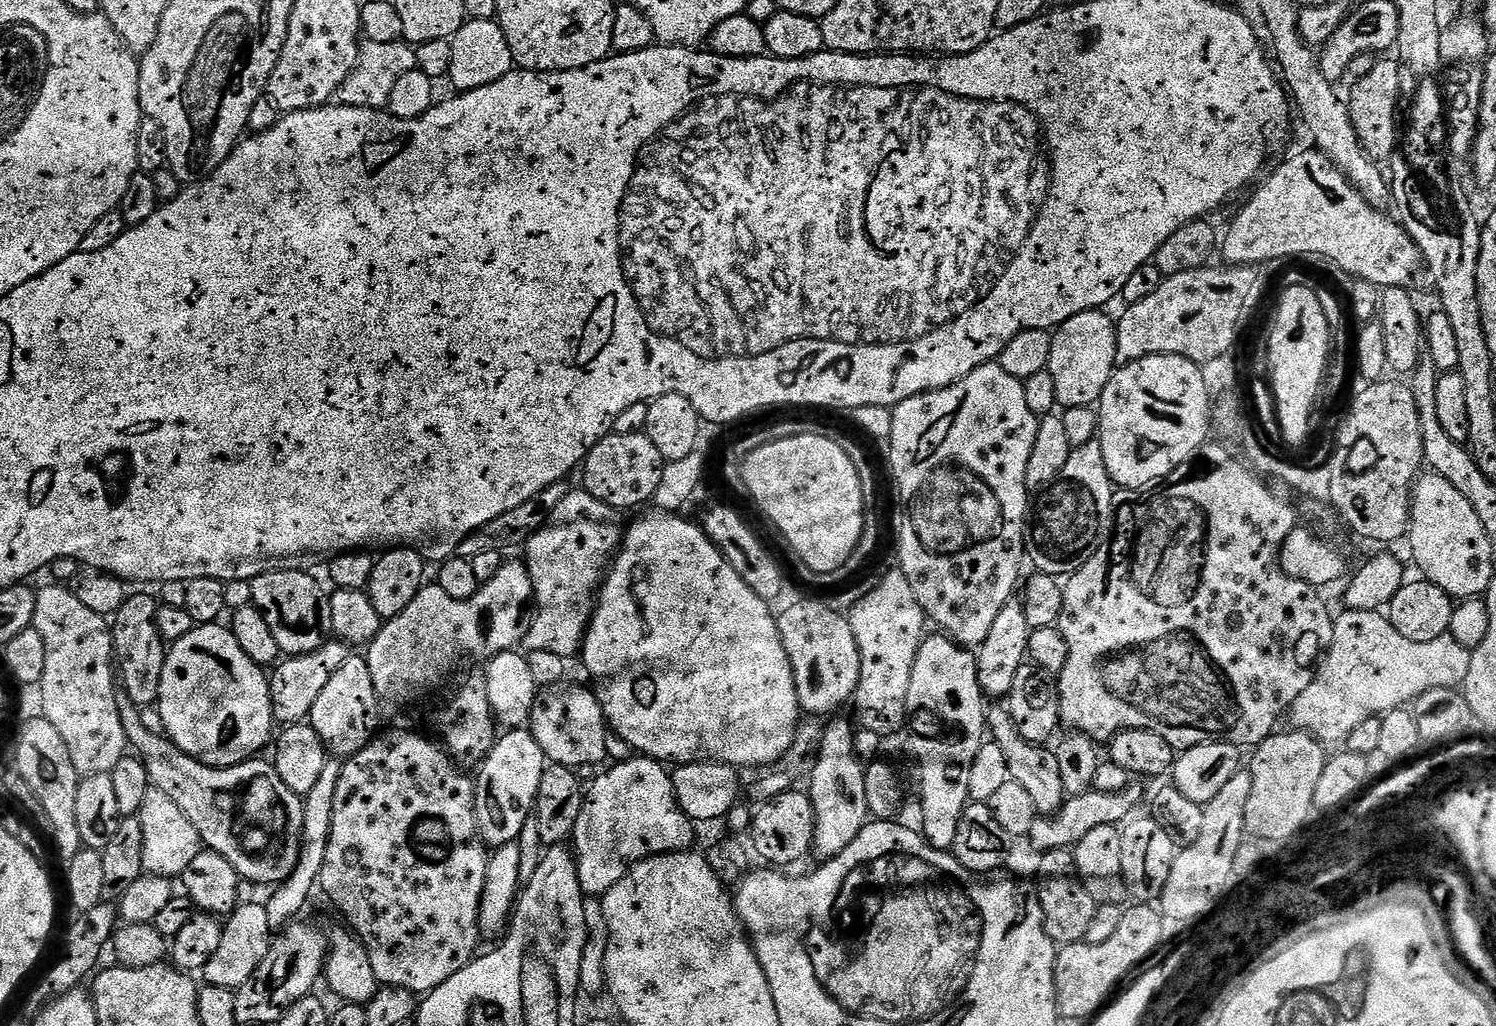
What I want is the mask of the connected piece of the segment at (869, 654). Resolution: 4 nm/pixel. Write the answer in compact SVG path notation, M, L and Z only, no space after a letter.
M899 570L886 573L852 609L847 609L846 615L850 622L850 630L854 630L854 642L858 642L860 655L860 681L854 697L856 716L860 719L859 727L866 731L874 731L883 738L889 738L895 732L903 733L908 719L906 694L910 694L914 662L918 658L918 650L926 635L926 617L922 606L918 606L918 598L914 598L914 590L906 574Z

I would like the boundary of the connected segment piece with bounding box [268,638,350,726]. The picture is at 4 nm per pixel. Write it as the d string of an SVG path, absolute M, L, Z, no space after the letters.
M329 639L318 650L302 656L281 659L271 669L268 685L272 695L272 719L277 725L302 724L311 717L314 702L318 702L322 689L330 683L330 678L341 668L350 655L349 645L342 640Z

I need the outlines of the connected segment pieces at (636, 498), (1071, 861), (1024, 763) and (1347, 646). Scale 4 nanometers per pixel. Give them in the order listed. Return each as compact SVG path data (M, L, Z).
M612 432L603 436L593 448L588 450L584 458L582 473L584 472L583 491L589 492L598 502L606 506L623 510L636 508L653 499L662 482L662 470L665 466L662 454L658 454L654 442L643 432L634 434L618 434Z
M1059 848L1053 852L1043 853L1039 859L1044 881L1039 881L1038 891L1042 902L1046 934L1058 946L1087 941L1090 921L1096 913L1097 902L1076 875L1075 855L1068 848Z
M989 707L986 712L986 728L990 733L991 743L997 744L1004 751L1006 763L1010 766L1012 780L1018 782L1030 793L1037 813L1040 816L1055 817L1066 803L1066 793L1062 786L1062 774L1058 767L1058 758L1051 747L1043 744L1031 744L1018 734L1018 726L1014 726L1014 718L1010 718L1007 707Z
M1344 610L1341 613L1341 616L1337 615L1335 617L1332 645L1327 656L1324 657L1322 663L1316 669L1314 682L1310 682L1310 686L1306 686L1306 690L1302 690L1302 694L1298 694L1298 698L1292 704L1290 720L1292 716L1291 727L1293 729L1310 733L1311 736L1315 736L1325 746L1331 746L1331 744L1343 745L1350 738L1350 734L1354 734L1354 730L1358 730L1358 726L1362 726L1362 722L1366 722L1370 717L1411 705L1420 696L1426 694L1427 691L1438 690L1439 688L1459 689L1463 685L1466 678L1466 670L1470 670L1472 649L1462 646L1462 642L1454 642L1452 636L1447 635L1442 638L1434 638L1434 642L1410 642L1410 638L1405 638L1403 634L1398 634L1398 630L1394 630L1394 626L1388 621L1387 615L1380 612L1349 612Z

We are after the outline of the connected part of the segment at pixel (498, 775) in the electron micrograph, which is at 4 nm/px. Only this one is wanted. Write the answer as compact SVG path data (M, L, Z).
M527 727L505 731L479 765L480 777L475 777L476 830L489 849L495 850L519 841L526 822L533 819L538 786L546 761L542 746L534 742L534 734Z

